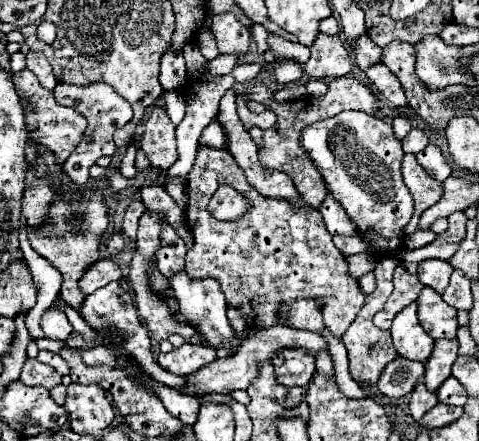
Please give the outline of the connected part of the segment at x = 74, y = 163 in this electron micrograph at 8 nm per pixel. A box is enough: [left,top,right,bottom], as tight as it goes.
[55,84,131,186]

